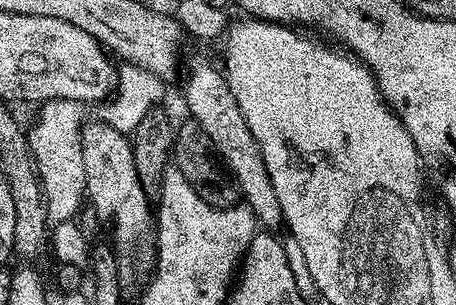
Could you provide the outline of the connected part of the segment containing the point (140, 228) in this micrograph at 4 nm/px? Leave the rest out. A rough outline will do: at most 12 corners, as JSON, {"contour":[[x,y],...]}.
{"contour":[[81,129],[85,196],[113,231],[122,285],[157,263],[155,212],[130,137]]}

